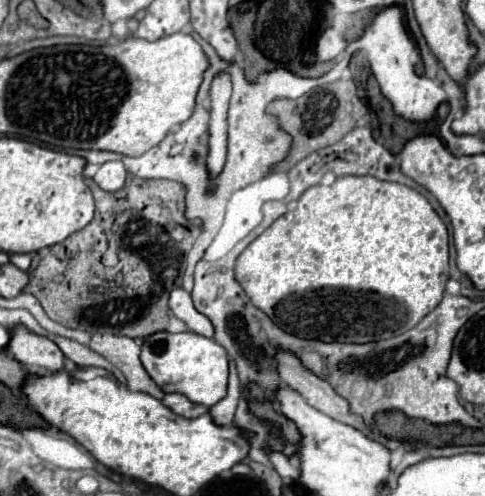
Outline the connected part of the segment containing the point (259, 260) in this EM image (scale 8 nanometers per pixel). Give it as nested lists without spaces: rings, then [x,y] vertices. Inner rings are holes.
[[[344,176],[338,178],[332,186],[312,186],[308,188],[302,198],[292,206],[284,216],[280,216],[272,226],[268,226],[240,256],[236,262],[236,280],[246,290],[248,298],[256,308],[266,312],[274,324],[278,324],[284,332],[294,336],[312,338],[312,340],[326,340],[326,342],[376,342],[390,336],[398,336],[410,328],[414,328],[430,310],[434,310],[444,294],[448,282],[448,228],[436,210],[430,206],[428,198],[404,184],[398,182],[384,182],[374,176]]]

